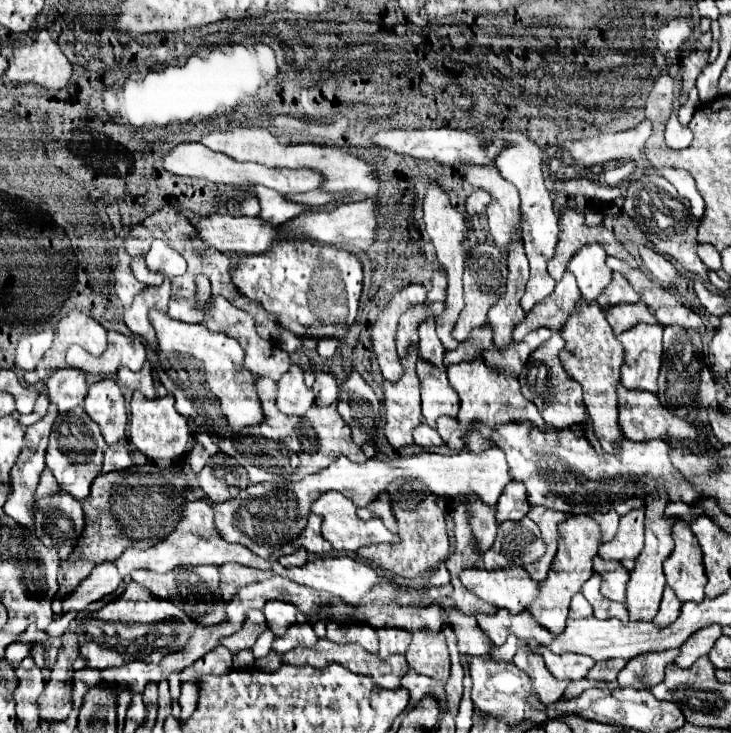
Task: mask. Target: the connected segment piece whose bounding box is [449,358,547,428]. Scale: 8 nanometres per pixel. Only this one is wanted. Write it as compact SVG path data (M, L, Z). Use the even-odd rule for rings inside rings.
M483 358L451 364L449 366L449 380L461 398L459 418L461 418L461 422L465 422L465 426L469 422L485 422L487 426L499 426L505 422L529 420L535 426L547 428L539 410L529 400L523 398L517 378L511 374L505 374L501 370L493 370L493 366L487 366Z

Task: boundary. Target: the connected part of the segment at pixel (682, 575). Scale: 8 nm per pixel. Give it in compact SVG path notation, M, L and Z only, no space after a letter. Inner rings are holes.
M677 520L671 532L675 548L663 564L667 586L673 588L681 602L701 602L705 598L707 576L697 538L693 538L689 524L683 520Z

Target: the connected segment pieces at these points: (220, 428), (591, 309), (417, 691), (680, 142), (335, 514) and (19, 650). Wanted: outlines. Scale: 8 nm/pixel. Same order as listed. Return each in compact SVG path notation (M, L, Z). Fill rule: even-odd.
M151 310L149 320L157 332L159 364L157 374L161 384L167 382L167 392L175 396L177 410L191 418L199 430L215 436L229 432L239 434L241 428L261 422L263 410L257 402L255 378L241 366L241 346L223 332L211 332L203 324L187 324L173 320L169 314ZM197 388L209 388L207 398L197 398Z
M583 298L577 300L577 312L571 314L569 320L563 324L561 338L565 340L565 348L559 354L561 364L569 374L569 378L583 388L585 406L591 418L595 438L605 448L605 452L617 454L613 442L623 438L617 424L617 382L621 376L621 362L623 362L621 344L611 332L611 326L605 320L605 314L599 308L599 304L587 302Z
M411 670L411 672L401 680L401 684L411 692L411 702L409 702L409 706L415 706L425 694L429 694L429 690L433 690L433 694L437 694L437 696L443 696L443 692L445 692L445 686L443 686L441 682L433 682L431 678L421 676L421 674L417 674L415 670Z
M675 112L671 114L671 118L669 118L669 122L667 122L665 140L667 140L667 144L669 144L671 148L687 148L689 142L693 140L693 134L691 134L689 126L681 126Z
M325 492L319 496L319 500L315 500L311 504L311 510L319 516L323 516L323 538L331 542L333 550L337 552L357 552L357 548L361 546L371 546L371 544L381 544L381 542L397 542L397 534L391 534L381 520L373 518L373 520L361 520L355 514L355 504L345 498L343 494L337 492Z
M21 642L9 645L5 650L5 660L7 660L13 667L18 666L23 659L30 656L32 645L32 643Z

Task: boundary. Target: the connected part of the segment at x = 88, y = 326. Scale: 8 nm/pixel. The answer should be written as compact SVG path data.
M71 312L71 314L67 314L67 316L63 316L61 320L59 320L59 324L57 324L57 332L55 332L55 344L53 344L53 350L51 350L51 362L47 364L47 368L49 366L53 366L53 364L63 364L63 354L65 354L65 350L71 346L71 344L75 344L75 342L83 342L83 344L79 344L79 346L85 346L85 350L89 352L89 354L93 354L93 356L101 356L103 352L105 352L105 346L107 346L107 336L105 336L105 328L97 322L97 320L93 320L91 316L87 316L87 314L83 314L83 312Z

